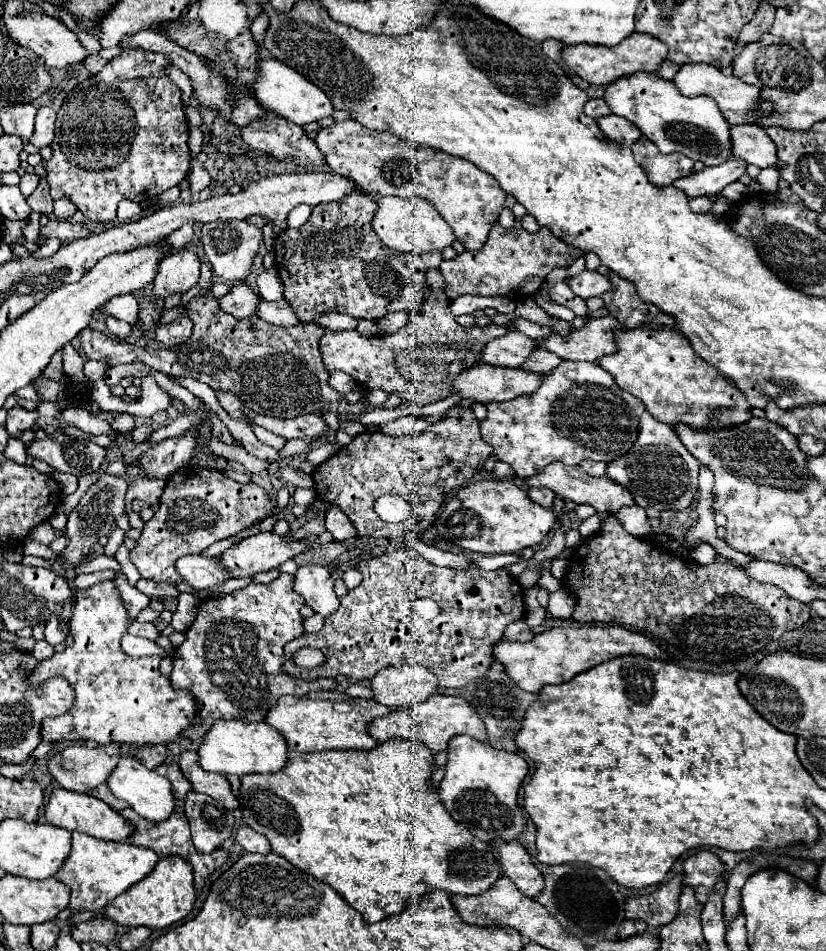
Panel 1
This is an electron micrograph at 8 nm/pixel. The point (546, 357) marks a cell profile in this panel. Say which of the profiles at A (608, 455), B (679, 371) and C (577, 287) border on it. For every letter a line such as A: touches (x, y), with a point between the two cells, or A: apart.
A: touches (554, 369)
B: apart
C: apart

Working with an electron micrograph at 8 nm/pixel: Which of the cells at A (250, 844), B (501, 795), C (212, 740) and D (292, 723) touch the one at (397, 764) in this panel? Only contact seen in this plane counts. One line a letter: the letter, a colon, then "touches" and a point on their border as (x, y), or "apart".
A: touches (260, 834)
B: touches (456, 820)
C: touches (268, 772)
D: touches (334, 749)

